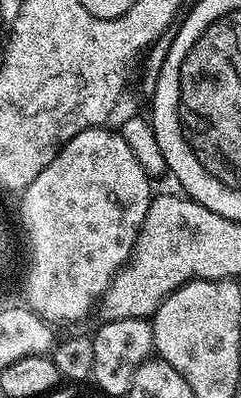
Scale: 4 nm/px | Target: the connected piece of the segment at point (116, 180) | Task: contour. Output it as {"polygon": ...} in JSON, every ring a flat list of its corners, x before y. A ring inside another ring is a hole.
{"polygon":[[92,128,85,132,77,132,77,136,73,136,73,140,66,142,57,152,57,156,53,156,53,160,39,173,37,180,33,180,33,184,29,184,21,192,20,198,23,199,19,202,19,222,23,225,24,232,27,233,27,246,31,249,31,267,27,270,27,300,25,302,40,318,46,319,51,324,75,322,90,310,91,305,92,308,96,305,96,302,105,293,107,286,110,285,114,275,128,263,142,221,145,220,146,210,153,197,152,179,148,178,146,172,142,170,141,164,138,163,132,149,123,139,122,133,115,131,114,134,113,131,107,129]]}

